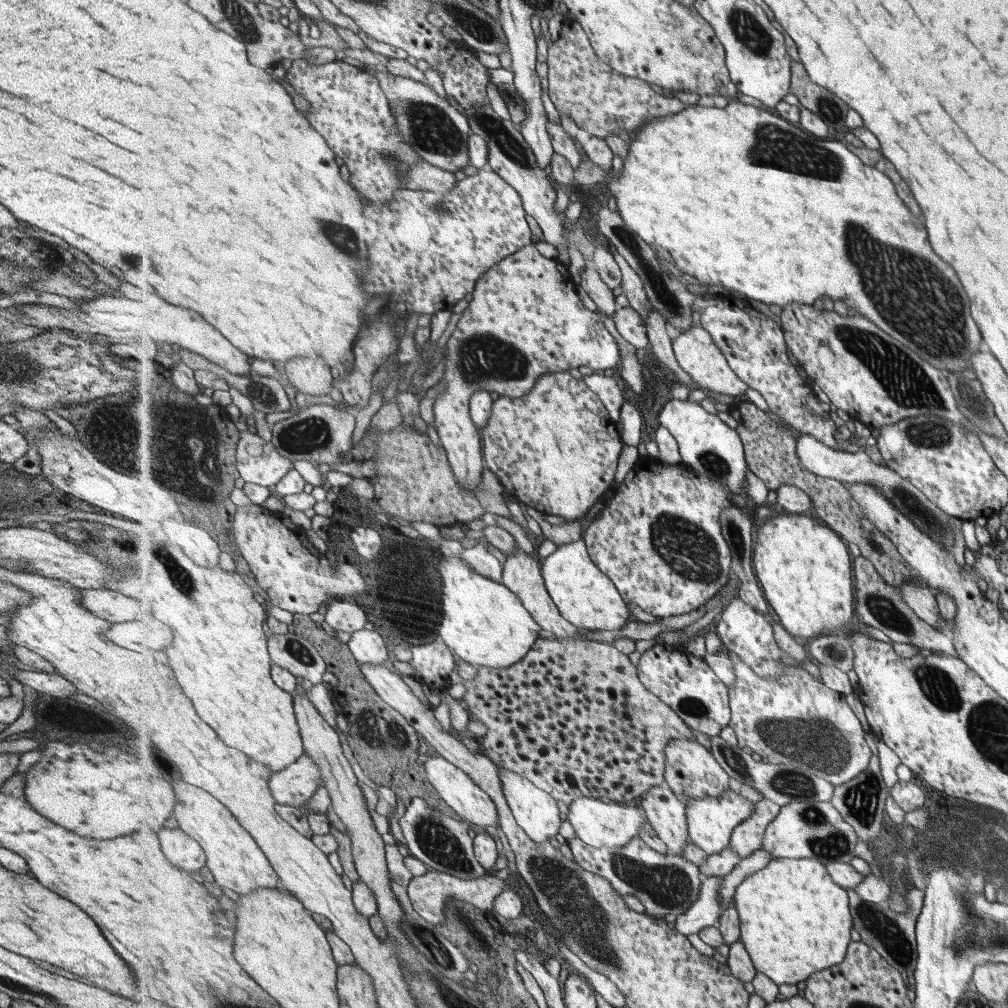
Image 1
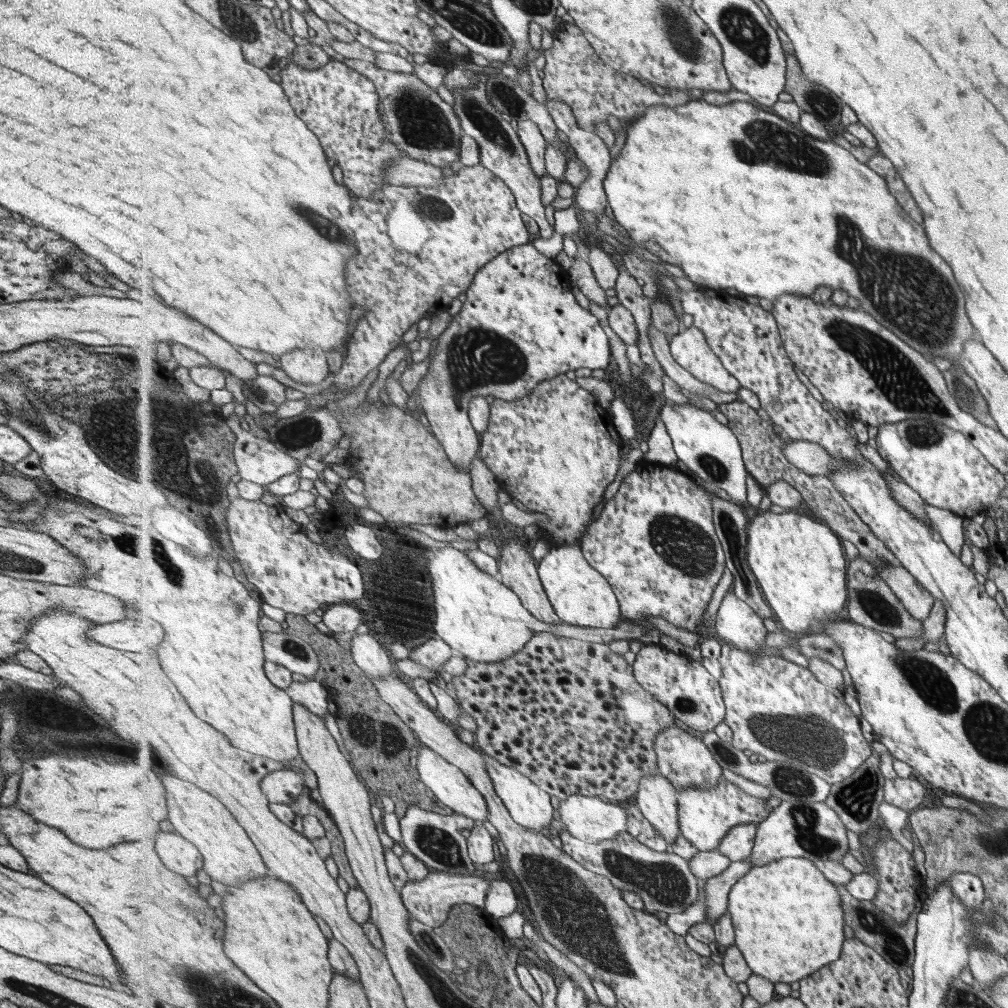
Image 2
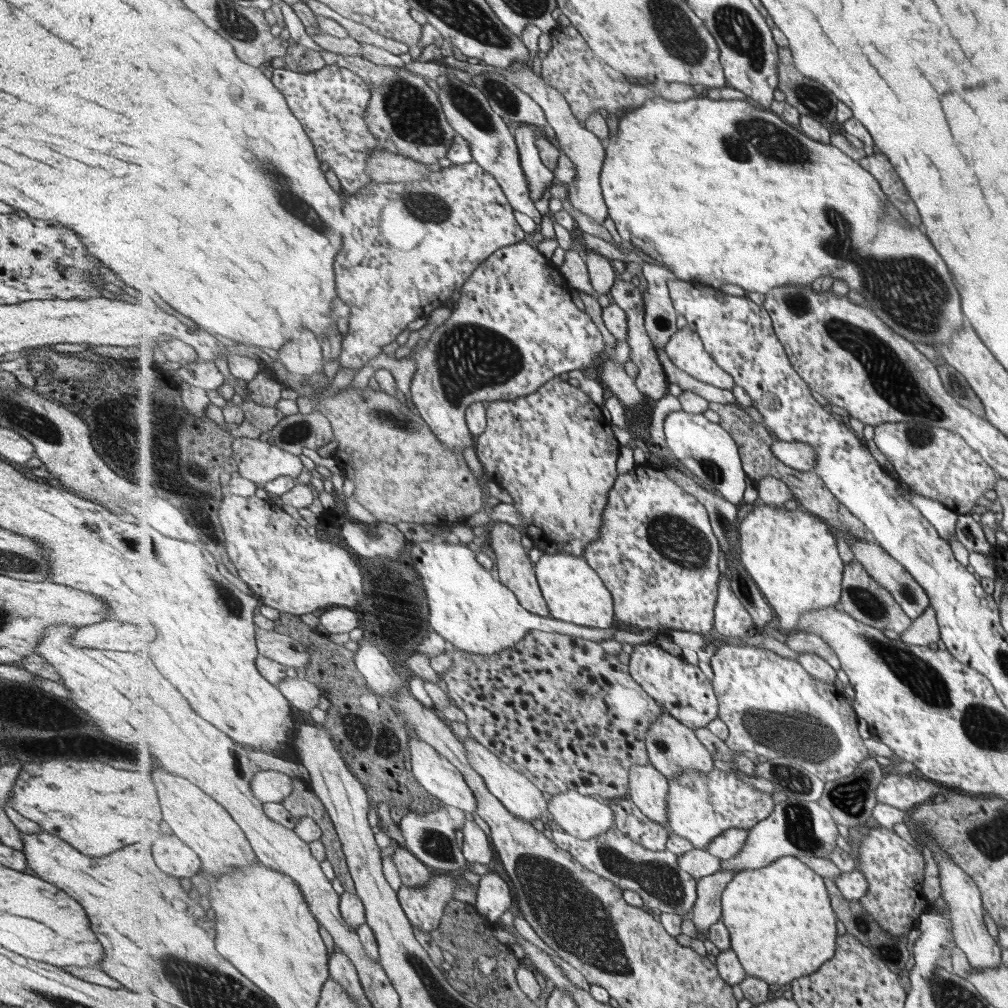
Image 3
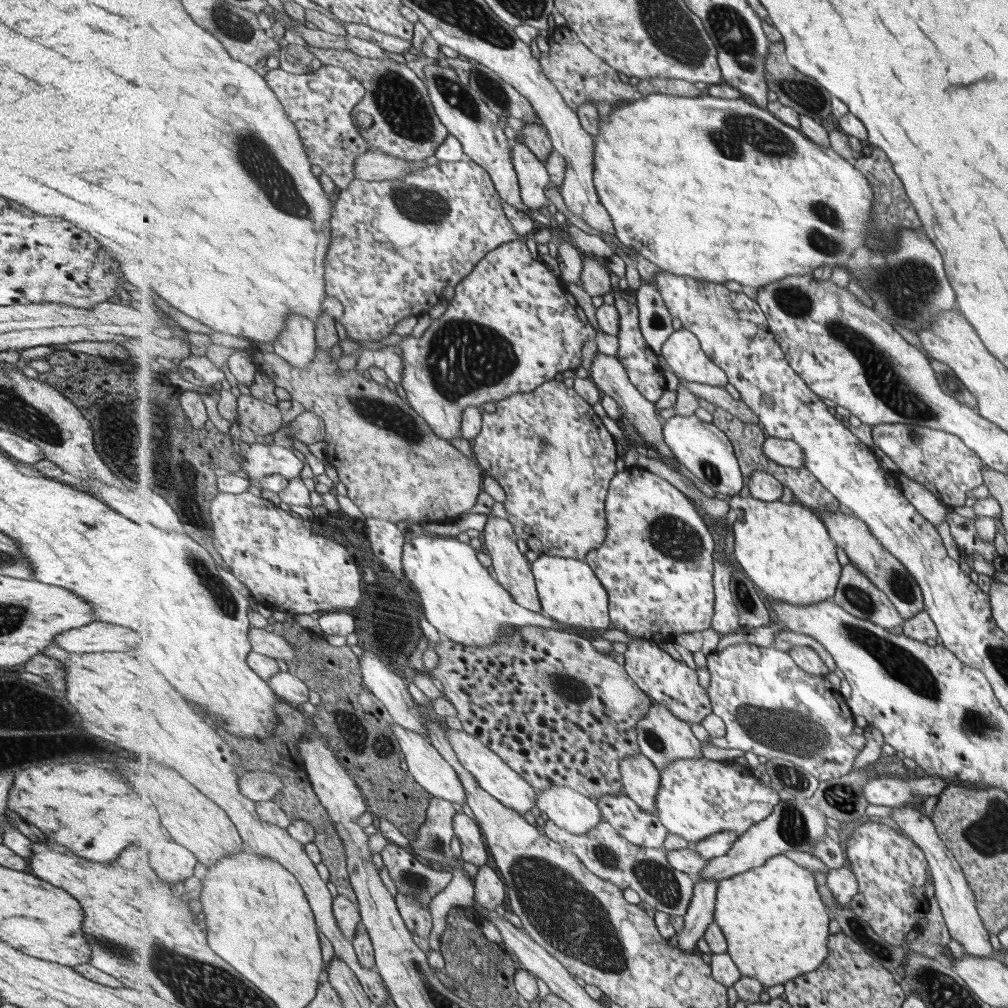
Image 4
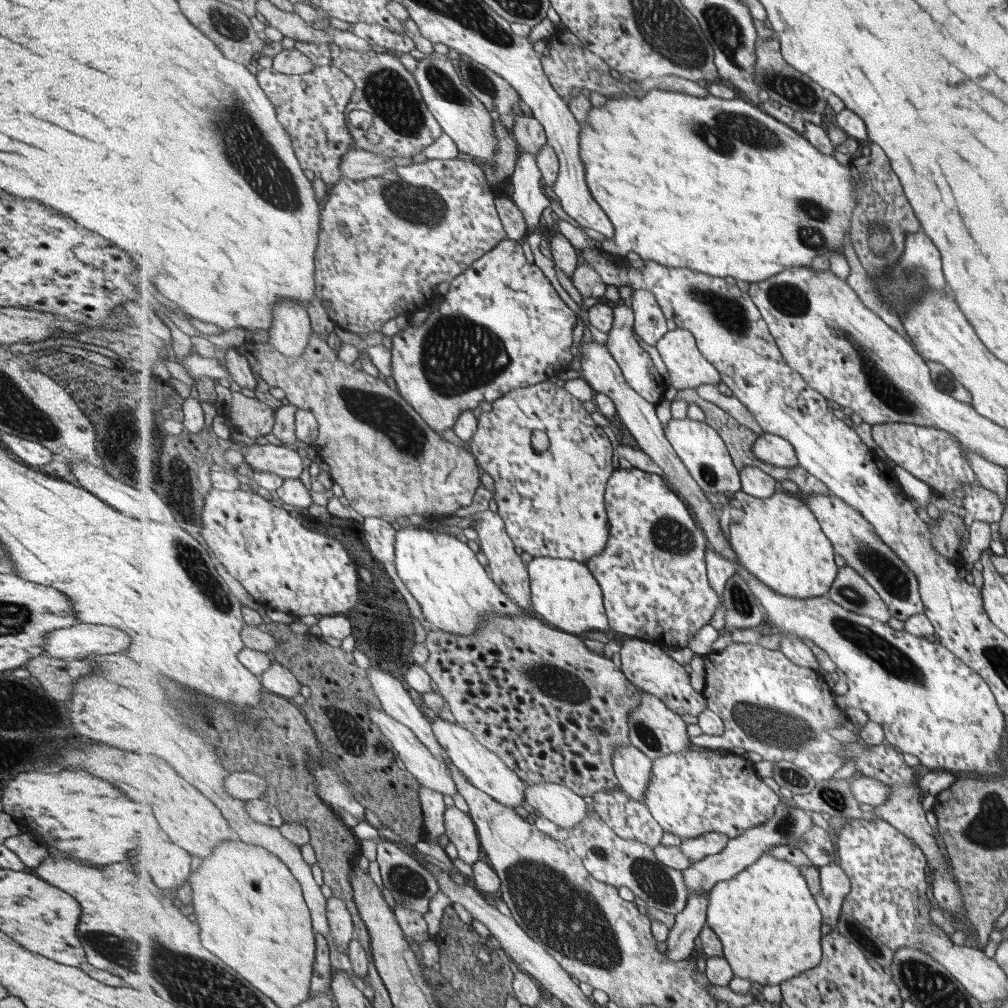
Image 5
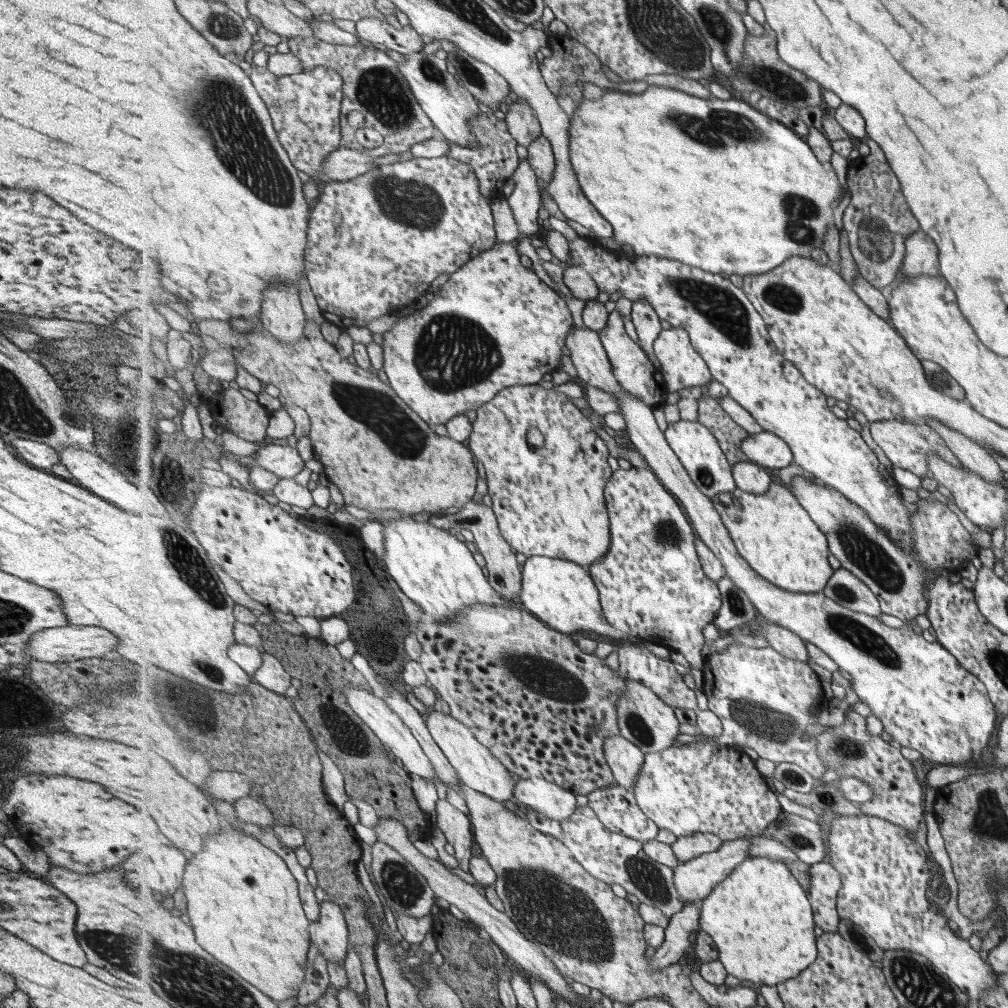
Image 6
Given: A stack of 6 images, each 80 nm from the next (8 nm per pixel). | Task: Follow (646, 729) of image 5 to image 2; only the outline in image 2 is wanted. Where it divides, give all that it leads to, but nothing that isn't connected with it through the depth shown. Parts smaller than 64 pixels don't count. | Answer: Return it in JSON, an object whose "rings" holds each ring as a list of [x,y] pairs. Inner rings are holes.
{"rings":[[[669,727],[657,735],[655,740],[655,752],[659,758],[660,773],[674,784],[674,787],[689,788],[690,786],[702,786],[713,788],[723,779],[723,770],[715,760],[711,750],[701,739],[691,736],[689,732],[681,728]]]}

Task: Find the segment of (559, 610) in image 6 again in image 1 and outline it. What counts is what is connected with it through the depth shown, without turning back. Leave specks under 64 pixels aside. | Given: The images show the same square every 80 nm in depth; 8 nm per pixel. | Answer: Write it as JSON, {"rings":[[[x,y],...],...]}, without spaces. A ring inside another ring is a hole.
{"rings":[[[585,540],[558,546],[553,553],[541,560],[541,563],[547,590],[562,615],[578,628],[621,630],[633,619],[618,586],[595,564]]]}

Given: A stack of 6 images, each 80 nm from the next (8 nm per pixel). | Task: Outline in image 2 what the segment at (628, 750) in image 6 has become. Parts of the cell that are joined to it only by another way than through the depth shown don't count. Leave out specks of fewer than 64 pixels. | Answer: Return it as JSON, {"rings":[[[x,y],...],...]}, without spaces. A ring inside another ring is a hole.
{"rings":[[[656,772],[641,779],[638,794],[632,800],[669,845],[675,844],[682,834],[678,791],[666,776]]]}

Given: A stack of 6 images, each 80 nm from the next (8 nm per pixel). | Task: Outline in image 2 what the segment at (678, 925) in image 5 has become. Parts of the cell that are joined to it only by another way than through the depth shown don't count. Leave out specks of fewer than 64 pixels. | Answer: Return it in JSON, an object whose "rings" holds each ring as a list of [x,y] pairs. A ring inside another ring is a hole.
{"rings":[[[751,861],[732,862],[723,874],[705,881],[703,888],[707,897],[709,924],[715,924],[728,912],[732,886],[737,884],[753,867],[754,864]]]}

